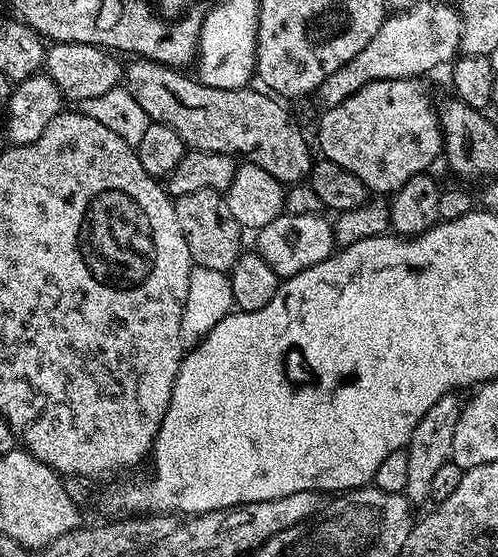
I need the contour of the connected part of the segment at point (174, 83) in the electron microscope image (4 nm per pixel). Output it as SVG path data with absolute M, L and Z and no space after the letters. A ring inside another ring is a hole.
M132 60L127 63L123 81L134 96L134 100L142 104L149 119L174 128L174 132L182 136L185 147L230 154L244 162L253 162L258 164L258 168L266 168L266 172L270 172L270 176L274 176L281 184L300 184L311 175L314 155L308 147L307 140L304 139L303 132L300 131L299 124L292 122L291 116L284 111L283 101L277 100L268 92L259 94L258 91L252 90L253 88L243 90L210 88L191 73L188 73L189 75L184 73L188 72L175 66L163 66L161 62L153 62L149 66L147 61Z

